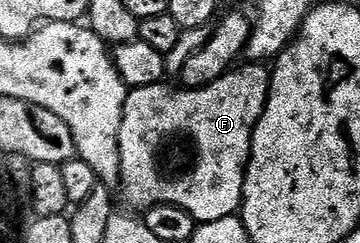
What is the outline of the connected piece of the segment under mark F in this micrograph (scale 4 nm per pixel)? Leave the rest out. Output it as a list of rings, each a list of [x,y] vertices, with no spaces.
[[[244,62],[239,66],[233,67],[222,78],[218,78],[205,88],[186,88],[183,86],[167,88],[167,83],[161,82],[151,84],[145,88],[131,89],[126,98],[124,117],[120,127],[120,184],[122,189],[124,188],[125,198],[134,207],[140,208],[139,210],[153,208],[155,204],[173,204],[182,210],[186,210],[200,224],[209,224],[227,216],[237,215],[241,211],[244,198],[244,173],[248,167],[248,158],[252,154],[252,135],[256,129],[256,124],[260,121],[260,116],[264,112],[264,103],[268,101],[269,83],[270,72],[263,63]]]

